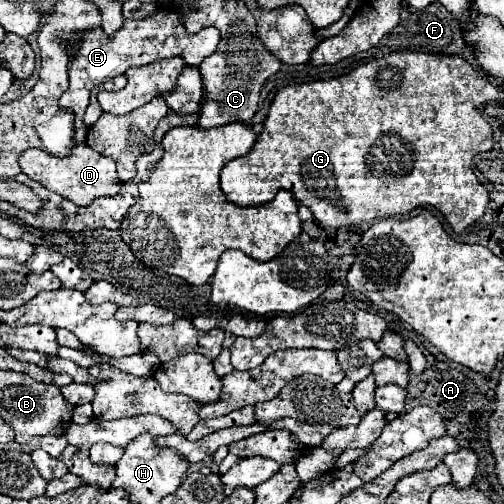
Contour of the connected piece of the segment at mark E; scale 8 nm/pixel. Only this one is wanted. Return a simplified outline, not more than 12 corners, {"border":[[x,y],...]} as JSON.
{"border":[[173,10],[75,34],[59,106],[83,144],[89,92],[133,66],[181,56],[199,66],[215,28],[191,34]]}

